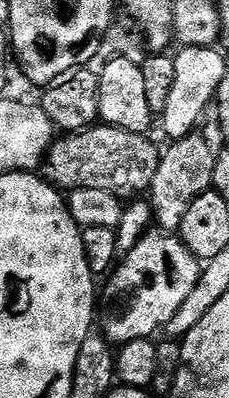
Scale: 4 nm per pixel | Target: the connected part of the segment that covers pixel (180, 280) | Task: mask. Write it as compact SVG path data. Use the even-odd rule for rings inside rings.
M164 231L146 233L139 239L139 243L135 243L135 247L131 247L129 253L116 262L115 268L108 274L109 282L103 285L103 292L99 297L99 325L101 321L100 332L105 340L120 347L135 339L157 335L153 333L160 334L165 325L171 323L175 311L183 307L187 295L195 291L195 283L199 283L202 268L202 262L181 242L180 236Z

